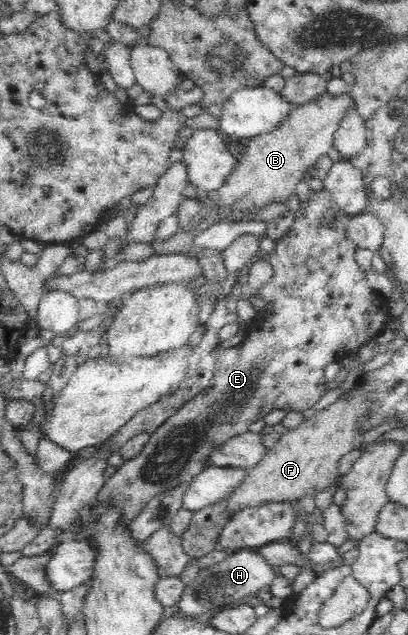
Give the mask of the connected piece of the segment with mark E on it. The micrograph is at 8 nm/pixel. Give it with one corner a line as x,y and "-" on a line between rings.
325,188
313,190
307,203
301,205
294,215
295,222
282,238
276,240
275,247
269,253
260,253
252,261
267,260
273,269
271,279
263,287
252,290
247,282
249,267
246,266
238,273
232,287
233,297
242,294
261,296
266,301
266,309
271,317
267,316
265,323
259,323
255,331
245,334
238,345
232,348
217,347
217,367
211,387
204,388
203,393
199,392
193,401
167,419
153,433
138,457
112,470
99,491
96,501
109,501
110,498
115,498
117,502
121,500
121,521
125,525
129,525
159,493
179,486
188,487
199,473
211,466
209,457
212,453
221,449
229,439
249,432
249,425
253,422
264,420
265,415
277,409
287,412
312,409
327,392
324,386
327,381
325,367
367,344
390,321
387,301
369,287
365,272
355,259
357,247
346,233
350,217
335,205
331,192

